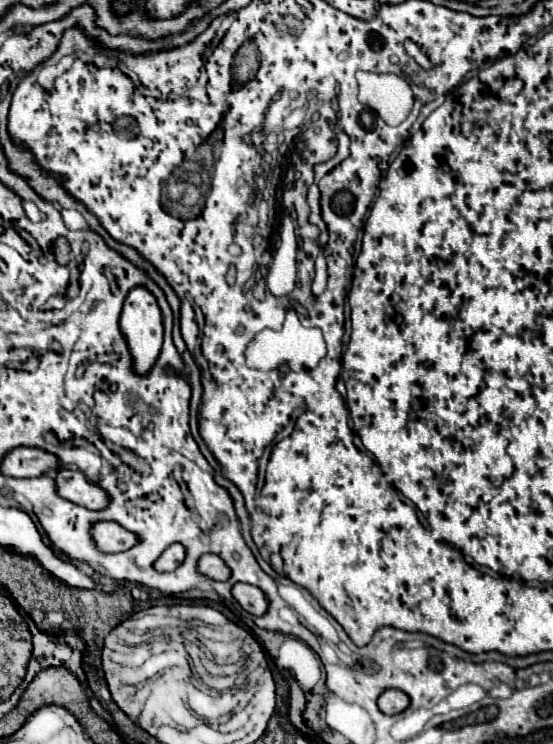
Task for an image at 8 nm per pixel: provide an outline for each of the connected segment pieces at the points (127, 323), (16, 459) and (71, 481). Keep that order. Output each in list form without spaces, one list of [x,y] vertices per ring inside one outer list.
[[[135,286],[125,302],[123,302],[123,312],[121,312],[121,332],[127,338],[131,356],[133,356],[133,370],[139,374],[145,374],[157,360],[163,344],[163,322],[161,322],[161,310],[157,306],[155,296],[145,290],[145,286]]]
[[[15,448],[5,456],[1,464],[3,474],[17,478],[43,476],[55,470],[59,470],[57,458],[53,458],[53,454],[49,454],[47,450],[37,448]]]
[[[61,468],[55,476],[59,494],[79,506],[85,506],[89,510],[103,510],[109,506],[109,494],[97,486],[97,482],[89,482],[81,470],[65,470]]]

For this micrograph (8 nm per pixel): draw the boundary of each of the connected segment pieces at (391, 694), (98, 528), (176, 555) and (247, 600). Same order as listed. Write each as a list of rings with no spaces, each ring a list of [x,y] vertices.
[[[389,688],[379,696],[379,710],[385,714],[401,714],[409,708],[409,696],[401,690]]]
[[[99,522],[93,526],[91,534],[97,542],[97,548],[103,552],[123,552],[139,542],[137,534],[125,530],[117,522]]]
[[[171,544],[155,562],[155,568],[159,572],[173,572],[177,570],[177,566],[181,566],[181,562],[185,560],[185,548],[181,544]]]
[[[239,582],[233,586],[233,596],[241,604],[241,608],[251,612],[253,616],[261,616],[269,610],[269,598],[265,594],[261,594],[261,588],[257,588],[257,586]]]

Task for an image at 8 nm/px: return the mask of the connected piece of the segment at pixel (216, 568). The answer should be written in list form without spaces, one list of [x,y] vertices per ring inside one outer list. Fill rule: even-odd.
[[[203,554],[199,558],[199,572],[213,578],[213,580],[229,580],[231,570],[217,554]]]

